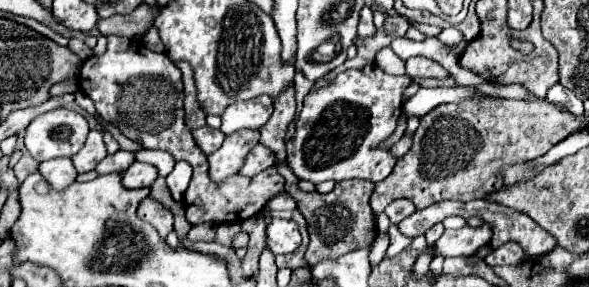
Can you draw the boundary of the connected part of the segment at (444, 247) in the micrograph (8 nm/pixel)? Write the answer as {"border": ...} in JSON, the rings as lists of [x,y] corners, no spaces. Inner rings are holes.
{"border":[[[490,224],[480,228],[464,226],[460,230],[446,230],[434,244],[434,252],[448,258],[448,256],[472,256],[480,246],[488,244],[492,238]]]}

